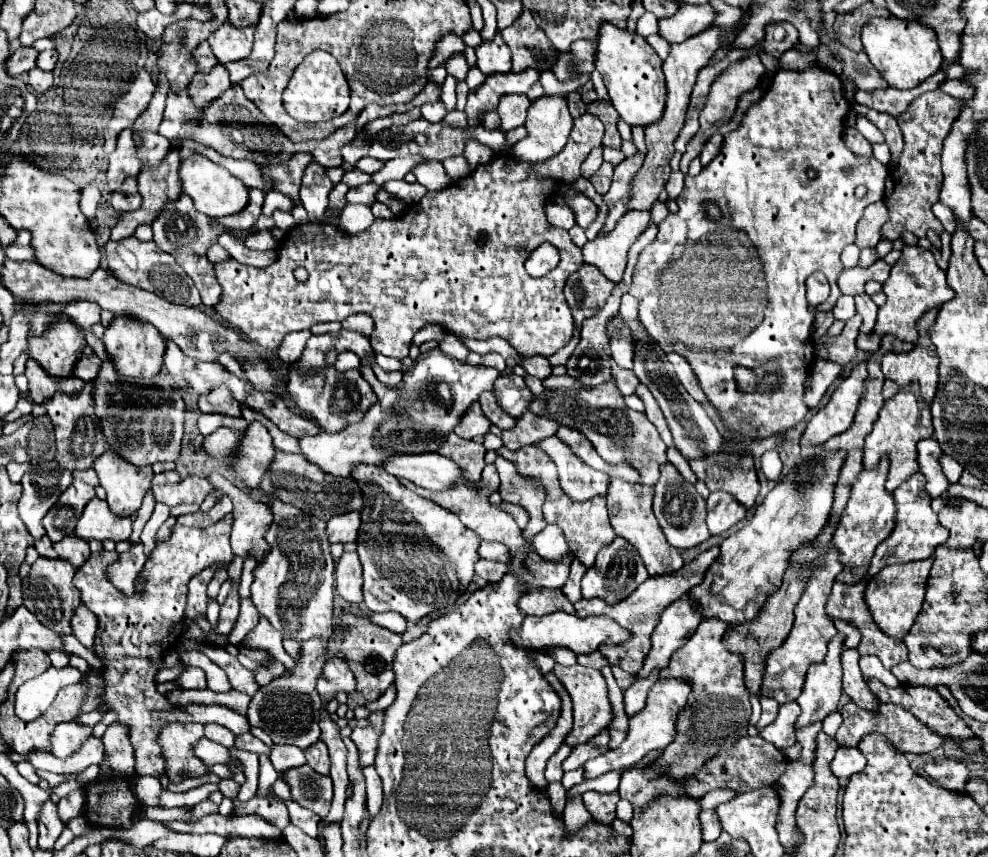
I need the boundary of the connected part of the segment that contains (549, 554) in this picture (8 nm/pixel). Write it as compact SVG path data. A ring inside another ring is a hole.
M546 526L540 534L532 536L532 544L536 548L536 552L544 558L544 560L560 560L562 554L568 552L568 544L562 536L554 536L554 532L558 532L558 526Z

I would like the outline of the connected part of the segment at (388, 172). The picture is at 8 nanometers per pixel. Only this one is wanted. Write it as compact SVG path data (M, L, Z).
M406 156L406 158L394 158L384 164L380 172L372 176L374 184L384 184L388 180L404 180L408 172L412 172L418 164L424 164L426 160L420 160L420 156Z

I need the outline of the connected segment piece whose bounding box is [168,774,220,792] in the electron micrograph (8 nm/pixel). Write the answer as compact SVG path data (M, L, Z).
M210 774L210 776L200 776L200 778L188 778L188 780L184 780L184 782L180 782L180 784L168 784L168 790L172 790L172 792L184 792L184 790L190 790L190 788L196 788L196 786L202 786L202 784L206 784L206 782L218 782L220 778L216 778L214 774Z

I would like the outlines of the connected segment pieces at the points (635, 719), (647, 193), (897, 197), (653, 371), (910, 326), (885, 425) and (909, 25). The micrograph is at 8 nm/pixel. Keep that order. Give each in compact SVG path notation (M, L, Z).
M658 680L648 692L646 706L630 718L630 730L628 730L626 740L616 750L608 750L608 752L604 752L604 754L600 754L600 756L596 756L584 764L586 778L592 780L592 778L606 774L610 770L632 768L650 750L666 748L676 736L676 720L678 720L678 714L684 710L684 704L688 700L688 692L692 692L688 688L688 680Z
M712 26L698 36L692 36L684 40L682 44L672 46L670 56L664 62L664 74L666 74L666 86L668 86L668 100L666 100L666 110L660 122L650 124L646 128L646 144L648 144L648 156L644 160L644 166L632 180L632 190L630 190L630 200L628 200L628 210L650 210L650 206L656 202L658 194L662 192L668 176L670 176L670 158L674 156L674 140L680 134L684 122L686 122L686 110L690 104L690 94L696 82L696 76L700 68L704 68L712 58L714 52L720 48L722 40L722 30L718 26Z
M942 90L926 92L916 98L904 114L898 118L898 126L904 136L904 152L896 166L890 166L888 184L884 190L884 204L888 206L890 218L884 224L882 238L898 240L902 230L914 232L918 238L924 238L928 228L936 234L942 234L944 228L940 220L934 216L932 206L939 201L940 186L943 174L940 170L940 152L944 136L948 136L948 128L952 128L956 114L960 114L960 100L944 94Z
M624 294L622 296L620 316L628 322L628 326L632 328L632 334L636 338L636 342L634 342L634 374L638 376L638 380L642 384L648 386L648 390L652 392L652 396L660 404L660 410L664 412L664 418L668 422L668 428L672 432L672 438L674 438L674 444L676 444L678 452L686 460L696 460L696 458L704 458L704 456L710 456L710 454L720 452L720 448L724 444L722 434L716 430L714 422L708 418L708 414L702 408L702 404L698 404L686 392L686 388L680 384L680 380L676 378L676 372L674 372L672 364L666 358L666 352L640 326L640 322L638 322L638 304L636 304L634 296L630 296L630 294Z
M920 246L902 248L900 260L892 266L890 278L884 282L884 294L886 294L886 304L878 308L874 332L880 336L892 334L906 342L918 340L916 322L928 308L942 306L944 302L948 302L954 296L952 288L948 288L948 284L946 284L946 274L938 268L938 264L934 260L934 254Z
M912 384L900 388L900 392L886 400L884 408L880 410L880 416L874 424L872 434L866 438L866 446L864 446L864 468L876 468L876 464L880 462L882 454L890 456L890 474L888 474L888 482L886 488L892 492L896 490L904 480L908 480L908 476L918 472L918 464L916 464L916 444L924 438L934 438L934 428L932 428L932 414L930 414L930 406L918 396L918 392L912 390Z
M896 16L872 18L862 28L862 44L864 52L868 54L874 68L882 74L882 78L900 90L920 86L928 76L936 74L944 62L932 28L926 24L916 24L914 20L900 20Z

